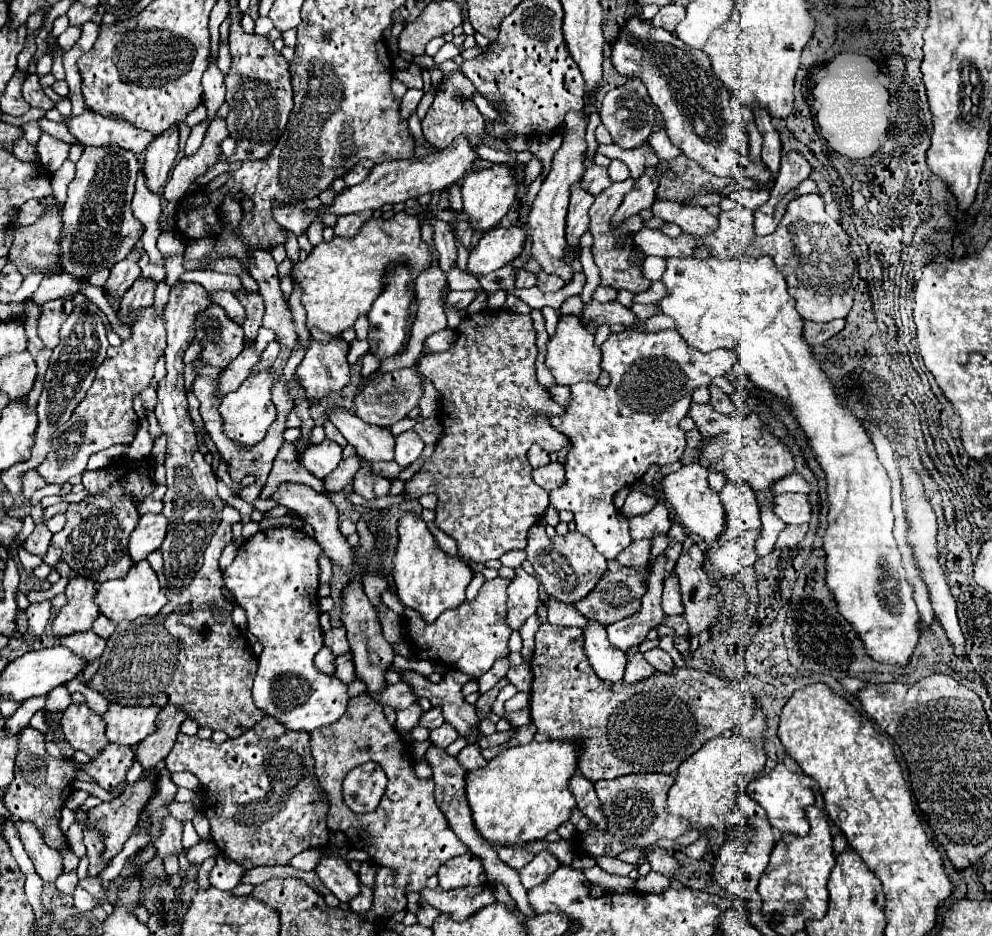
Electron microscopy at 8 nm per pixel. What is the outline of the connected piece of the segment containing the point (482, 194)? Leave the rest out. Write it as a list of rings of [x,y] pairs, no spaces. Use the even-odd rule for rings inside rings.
[[[493,163],[489,169],[473,171],[465,177],[461,193],[463,193],[463,211],[471,217],[471,227],[475,231],[489,231],[493,225],[497,225],[513,207],[517,197],[519,181],[513,173],[513,169],[507,163]]]

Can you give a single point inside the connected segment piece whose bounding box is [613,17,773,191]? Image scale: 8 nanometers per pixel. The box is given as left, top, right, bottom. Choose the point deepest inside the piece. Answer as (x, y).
(696, 106)

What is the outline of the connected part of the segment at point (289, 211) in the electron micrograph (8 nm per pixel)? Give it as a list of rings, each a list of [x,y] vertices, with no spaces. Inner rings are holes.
[[[315,197],[311,201],[303,201],[297,205],[283,205],[273,207],[273,217],[281,227],[291,231],[293,235],[305,235],[309,225],[317,219],[317,209],[321,207],[321,201]]]

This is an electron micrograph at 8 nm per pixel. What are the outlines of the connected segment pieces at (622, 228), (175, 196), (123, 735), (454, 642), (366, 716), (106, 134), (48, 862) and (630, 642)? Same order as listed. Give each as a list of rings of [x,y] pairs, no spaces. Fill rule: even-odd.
[[[632,178],[613,183],[611,187],[601,191],[601,195],[595,197],[595,203],[589,209],[589,217],[591,217],[589,231],[593,235],[591,253],[593,253],[593,259],[595,259],[595,265],[599,267],[599,273],[601,273],[601,285],[613,287],[617,291],[619,289],[627,289],[631,293],[641,293],[641,291],[647,291],[651,287],[651,281],[643,277],[643,273],[641,273],[643,265],[641,263],[631,263],[629,255],[635,249],[633,235],[643,228],[644,220],[641,217],[637,218],[637,220],[626,219],[617,229],[611,227],[611,215],[617,211],[617,207],[623,201],[623,197],[633,188],[633,185],[634,180]]]
[[[215,117],[209,123],[201,149],[193,157],[183,157],[175,165],[171,179],[163,187],[163,197],[167,201],[179,201],[196,179],[201,177],[211,165],[215,165],[219,161],[219,153],[221,153],[219,141],[225,137],[229,137],[225,119]]]
[[[111,703],[103,715],[107,723],[107,739],[121,745],[137,745],[155,731],[155,721],[161,707],[129,707]]]
[[[503,577],[485,581],[473,601],[465,601],[463,605],[459,605],[455,609],[443,611],[437,621],[429,623],[429,637],[425,637],[427,625],[421,619],[421,615],[417,615],[417,611],[403,605],[405,635],[409,637],[411,647],[415,651],[413,657],[457,667],[459,671],[467,673],[473,679],[479,679],[483,673],[487,673],[497,659],[509,655],[507,641],[511,635],[511,629],[505,621],[505,617],[507,617],[505,601],[507,601],[509,583],[511,581],[503,579]]]
[[[367,693],[353,697],[349,701],[347,713],[337,723],[331,723],[329,727],[321,727],[317,731],[311,731],[309,735],[311,735],[311,743],[309,743],[311,745],[311,753],[313,753],[313,759],[315,759],[315,777],[319,781],[319,787],[327,793],[329,805],[331,805],[329,815],[327,815],[327,827],[331,831],[345,833],[347,839],[351,841],[351,845],[367,851],[375,859],[375,863],[385,865],[385,867],[393,867],[397,871],[397,877],[395,877],[395,885],[397,887],[405,889],[407,893],[409,891],[421,891],[425,887],[425,881],[431,875],[437,875],[439,867],[447,859],[467,853],[467,847],[449,829],[449,823],[447,823],[445,815],[435,805],[435,799],[433,799],[433,781],[431,779],[421,779],[421,777],[415,775],[411,751],[407,749],[407,745],[403,743],[403,739],[395,731],[395,727],[389,725],[389,721],[385,719],[383,707],[377,701],[369,699]],[[367,761],[379,763],[383,767],[389,783],[387,783],[387,789],[383,793],[383,801],[379,803],[377,811],[367,813],[367,815],[355,815],[343,803],[343,779],[345,779],[345,775],[351,769],[355,769],[357,765],[367,763]]]
[[[85,111],[83,115],[71,119],[69,131],[83,143],[91,147],[127,147],[135,155],[143,153],[149,143],[155,139],[155,135],[149,135],[149,131],[137,129],[129,123],[105,119],[93,111]]]
[[[17,821],[15,823],[21,835],[21,841],[25,845],[27,855],[31,857],[31,861],[35,863],[35,871],[37,875],[45,881],[45,883],[53,883],[61,871],[63,871],[63,863],[61,863],[61,855],[57,851],[53,851],[51,847],[47,847],[41,841],[41,833],[37,831],[37,827],[33,823],[27,821]]]
[[[657,559],[657,563],[653,565],[653,575],[649,577],[641,609],[635,615],[607,627],[609,641],[621,651],[629,651],[629,647],[641,645],[647,633],[661,624],[673,628],[679,636],[689,636],[689,627],[682,615],[665,616],[661,611],[659,601],[663,591],[663,565],[665,565],[663,559]]]

